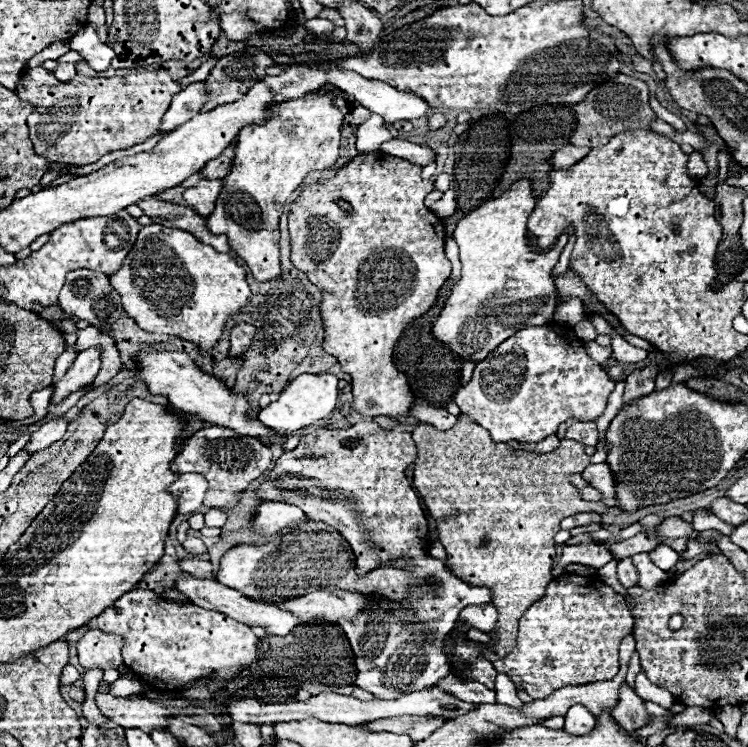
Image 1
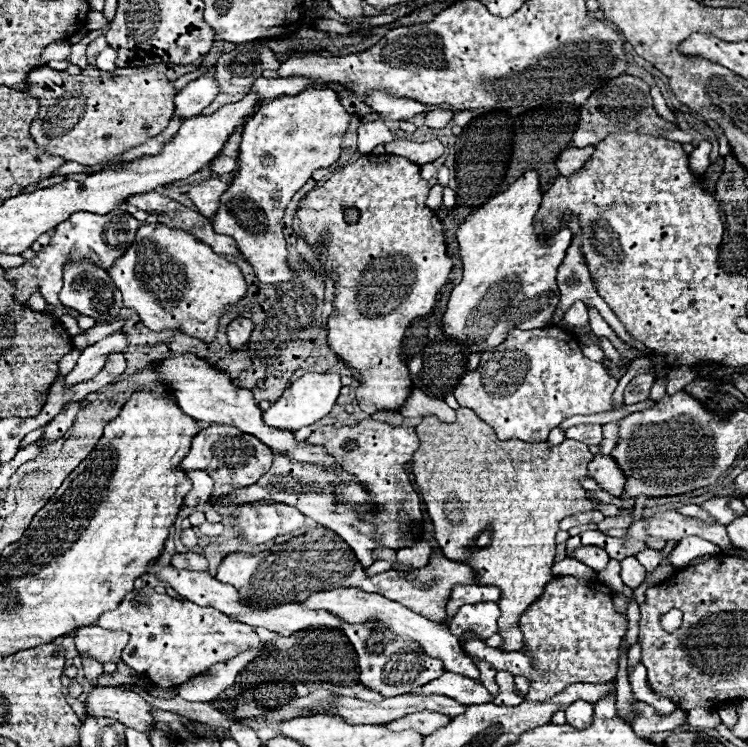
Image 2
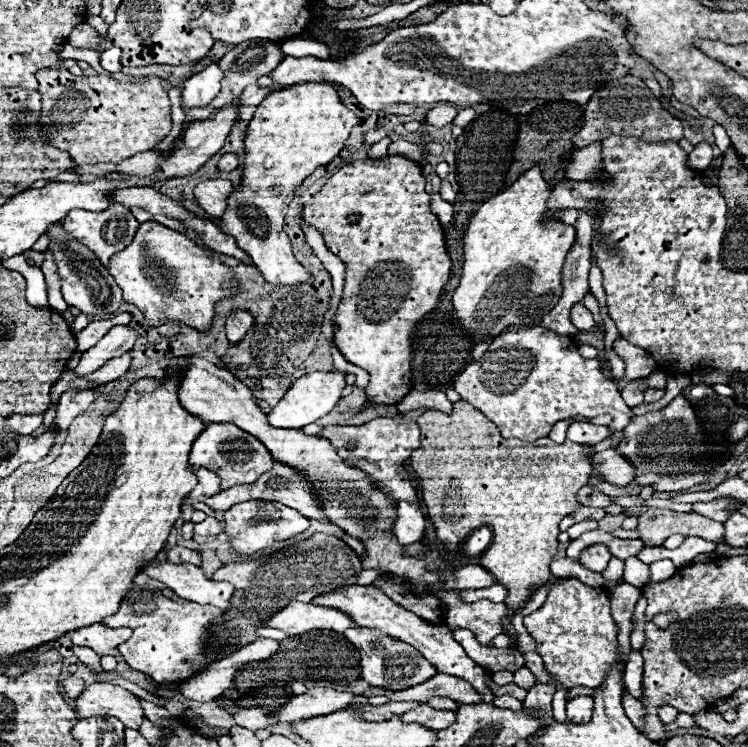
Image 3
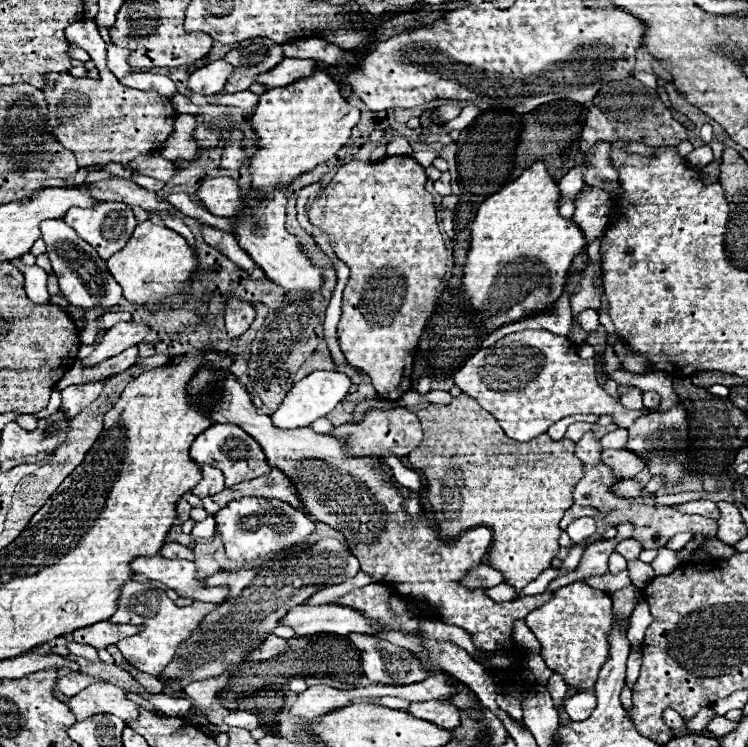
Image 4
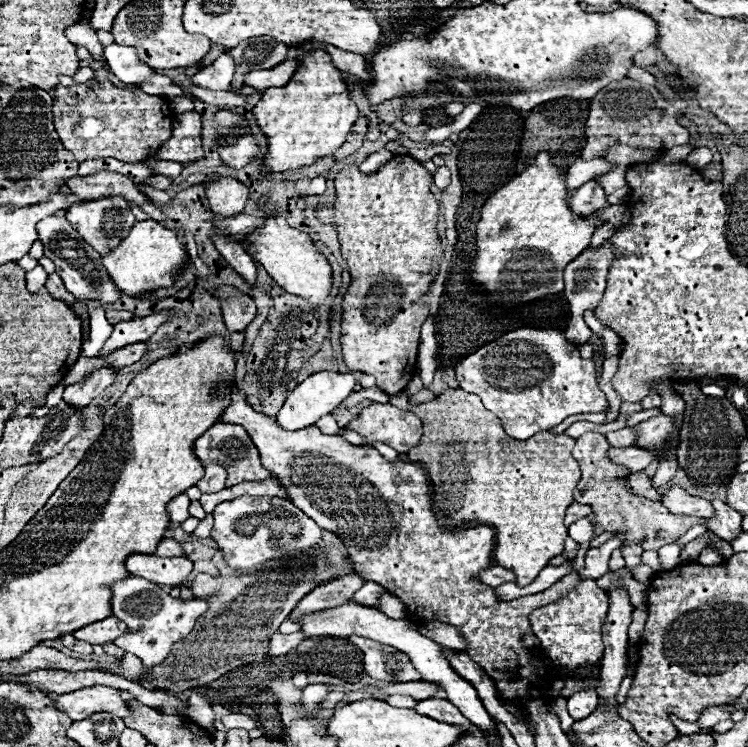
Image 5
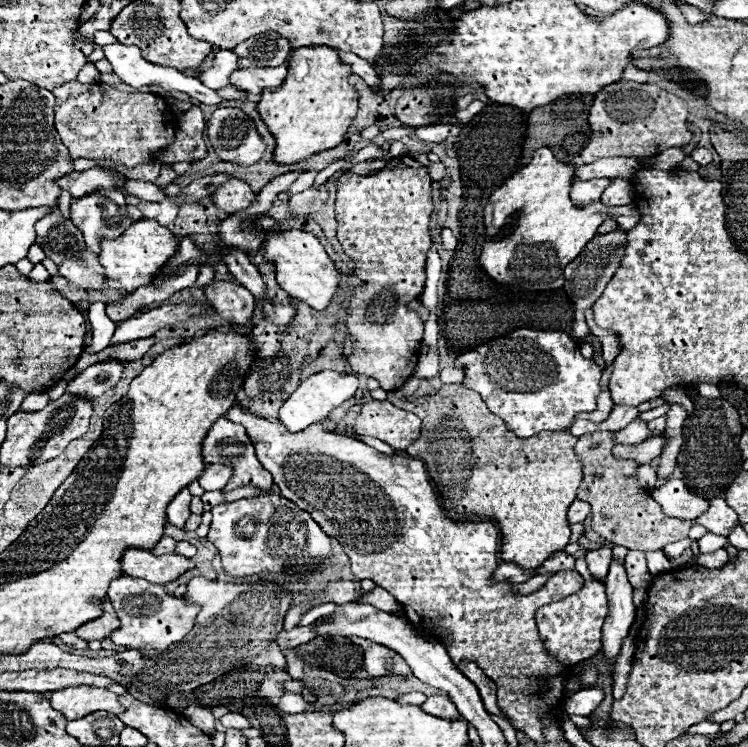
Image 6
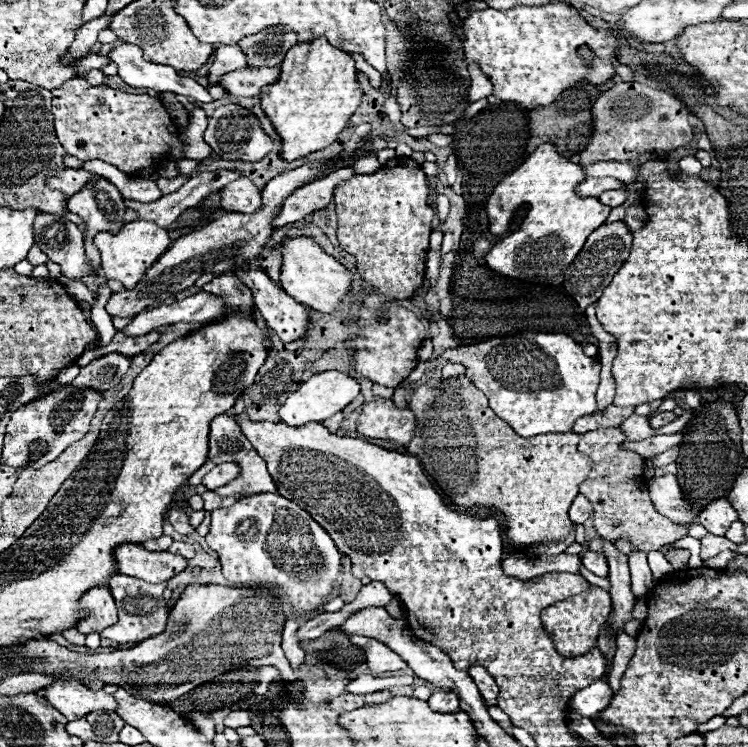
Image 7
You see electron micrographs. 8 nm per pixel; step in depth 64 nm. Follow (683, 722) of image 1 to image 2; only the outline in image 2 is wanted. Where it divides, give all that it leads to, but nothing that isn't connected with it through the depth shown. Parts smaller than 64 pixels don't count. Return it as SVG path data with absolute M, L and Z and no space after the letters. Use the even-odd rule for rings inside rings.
M696 708L696 710L688 712L688 724L698 726L698 728L716 728L718 724L722 724L722 720L716 710Z

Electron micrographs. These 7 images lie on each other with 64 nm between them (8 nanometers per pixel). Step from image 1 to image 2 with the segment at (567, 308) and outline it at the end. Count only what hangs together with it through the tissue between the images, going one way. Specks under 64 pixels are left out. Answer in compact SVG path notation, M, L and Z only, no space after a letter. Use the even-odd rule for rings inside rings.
M574 302L570 306L570 310L566 312L564 316L564 322L568 326L574 326L574 328L580 328L580 326L588 326L588 308L584 302Z

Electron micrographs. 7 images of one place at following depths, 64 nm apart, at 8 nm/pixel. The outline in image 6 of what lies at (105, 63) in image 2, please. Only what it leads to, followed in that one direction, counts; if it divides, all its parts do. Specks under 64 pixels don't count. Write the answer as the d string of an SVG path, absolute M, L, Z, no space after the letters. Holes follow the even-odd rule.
M110 44L110 46L104 46L104 52L106 52L106 60L114 66L114 74L120 76L120 80L124 80L126 84L130 84L132 88L142 88L142 86L160 86L164 90L178 90L178 92L184 92L188 94L190 98L196 98L198 102L202 104L218 104L222 102L224 98L220 98L214 90L202 86L202 82L198 78L190 78L190 76L184 76L182 72L178 72L176 68L166 68L166 66L154 66L152 62L146 62L140 54L140 48L138 46L128 46L128 44Z

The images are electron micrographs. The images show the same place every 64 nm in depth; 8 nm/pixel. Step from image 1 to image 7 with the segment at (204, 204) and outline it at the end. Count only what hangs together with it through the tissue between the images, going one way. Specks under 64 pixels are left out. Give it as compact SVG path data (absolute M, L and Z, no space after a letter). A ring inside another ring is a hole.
M240 176L238 180L234 180L234 182L230 182L228 186L222 188L220 206L226 212L252 214L252 212L258 210L260 204L262 204L260 190L246 176Z

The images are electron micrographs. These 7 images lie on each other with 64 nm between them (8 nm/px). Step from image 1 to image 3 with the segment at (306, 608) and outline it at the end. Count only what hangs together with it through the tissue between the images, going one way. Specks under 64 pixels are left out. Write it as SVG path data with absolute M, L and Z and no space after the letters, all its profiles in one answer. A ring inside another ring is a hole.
M350 586L348 590L342 590L342 592L320 594L320 596L316 596L312 600L312 604L316 604L316 606L334 606L334 608L344 610L346 614L350 614L358 622L358 626L376 628L376 630L382 630L382 632L390 634L392 638L408 642L426 660L434 662L438 672L444 672L444 674L450 674L450 676L456 676L456 678L462 678L462 680L470 682L472 688L482 696L482 702L490 702L492 704L494 694L486 686L486 670L466 656L462 646L452 638L452 632L446 626L434 626L434 624L418 618L416 614L412 614L406 608L402 608L394 600L386 598L386 594L382 594L382 590L378 590L374 586Z

